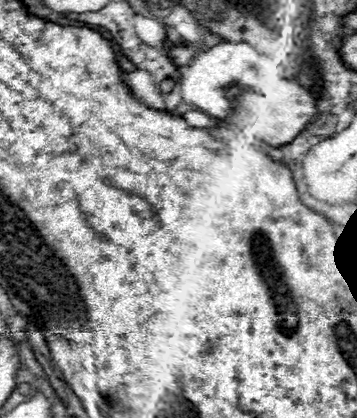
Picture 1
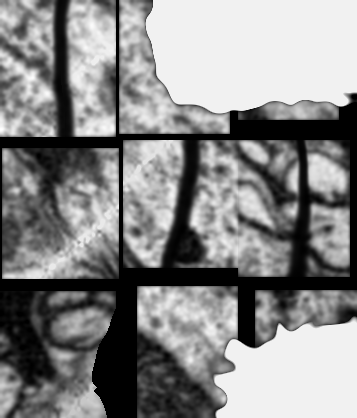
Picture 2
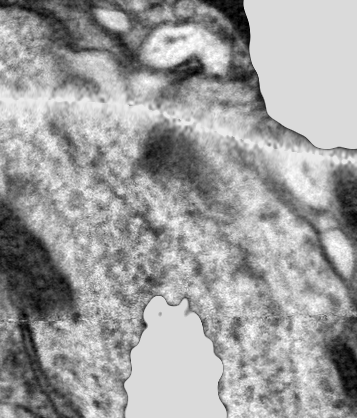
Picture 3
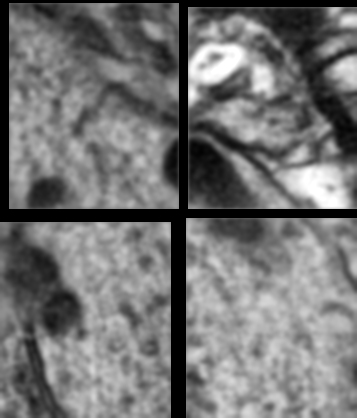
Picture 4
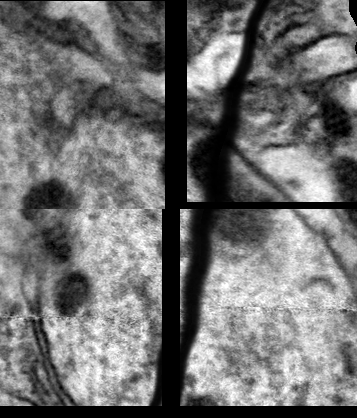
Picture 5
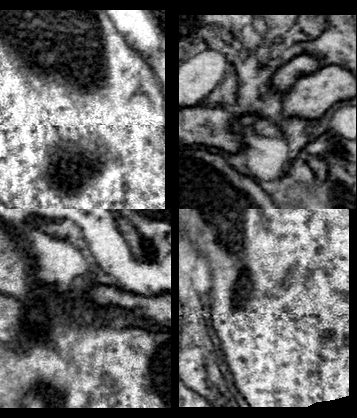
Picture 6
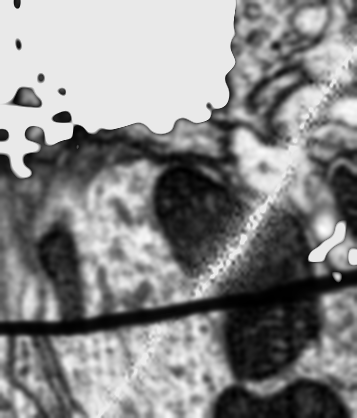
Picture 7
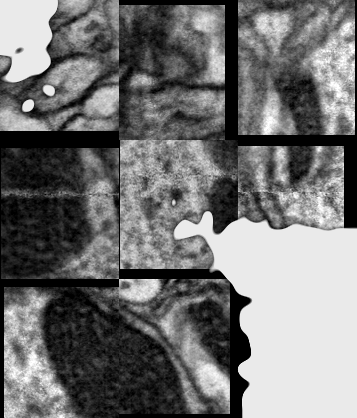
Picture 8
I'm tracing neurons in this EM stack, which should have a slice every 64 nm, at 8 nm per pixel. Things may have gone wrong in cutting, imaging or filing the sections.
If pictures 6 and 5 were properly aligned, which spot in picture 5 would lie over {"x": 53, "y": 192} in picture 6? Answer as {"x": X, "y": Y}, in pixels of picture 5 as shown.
{"x": 232, "y": 375}

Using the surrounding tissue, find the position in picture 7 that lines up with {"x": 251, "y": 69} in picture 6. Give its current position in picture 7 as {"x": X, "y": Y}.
{"x": 249, "y": 73}

